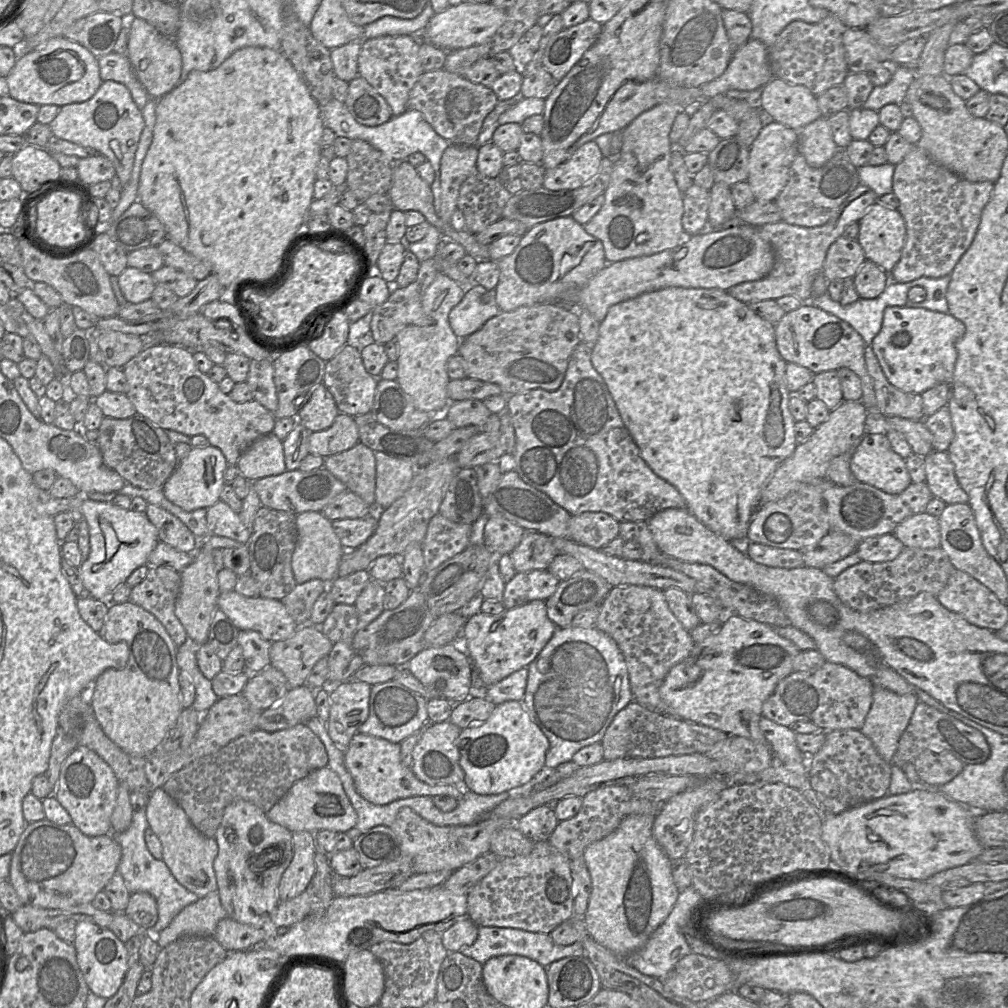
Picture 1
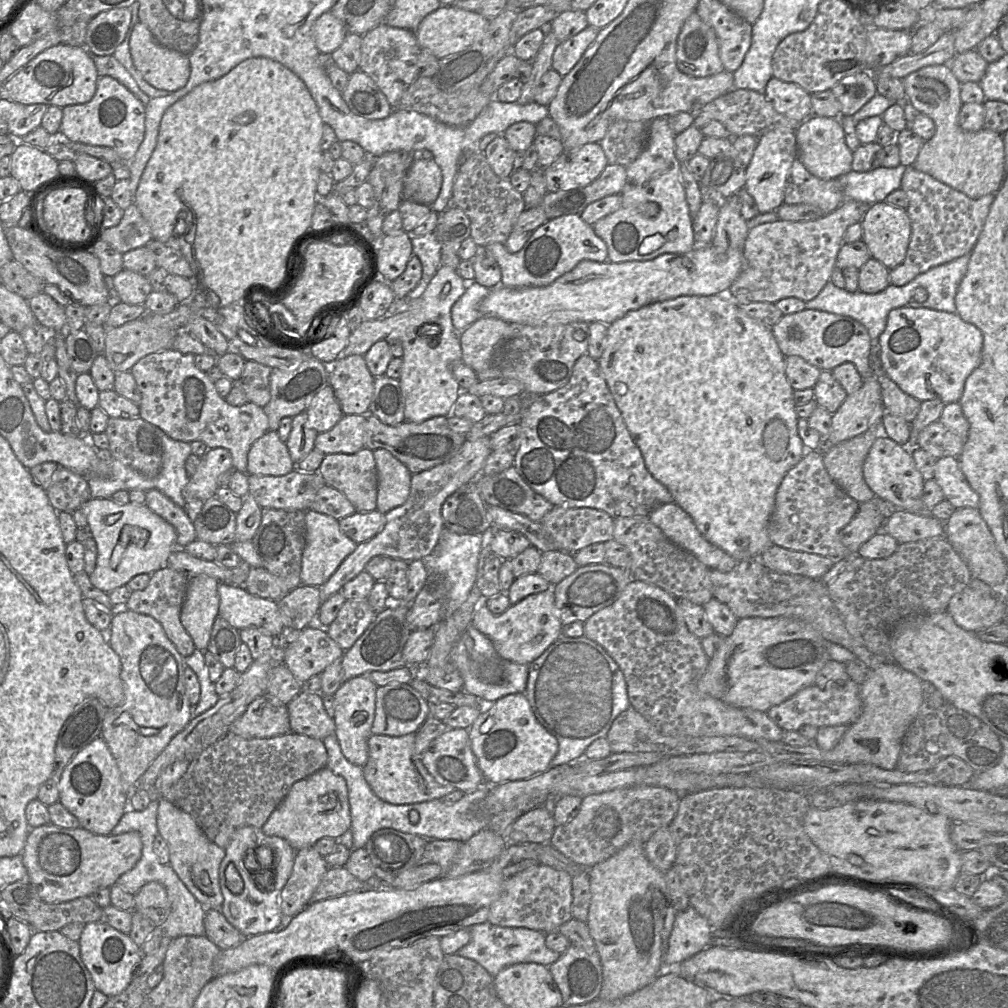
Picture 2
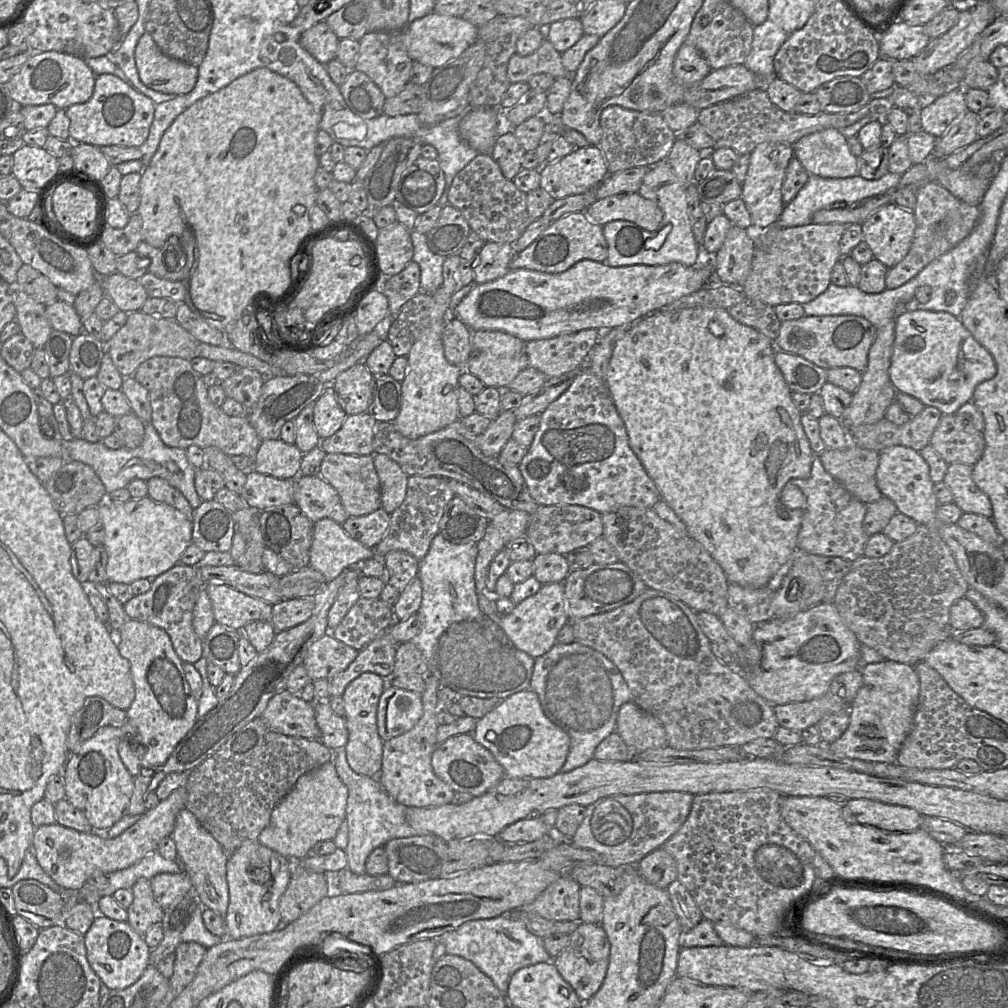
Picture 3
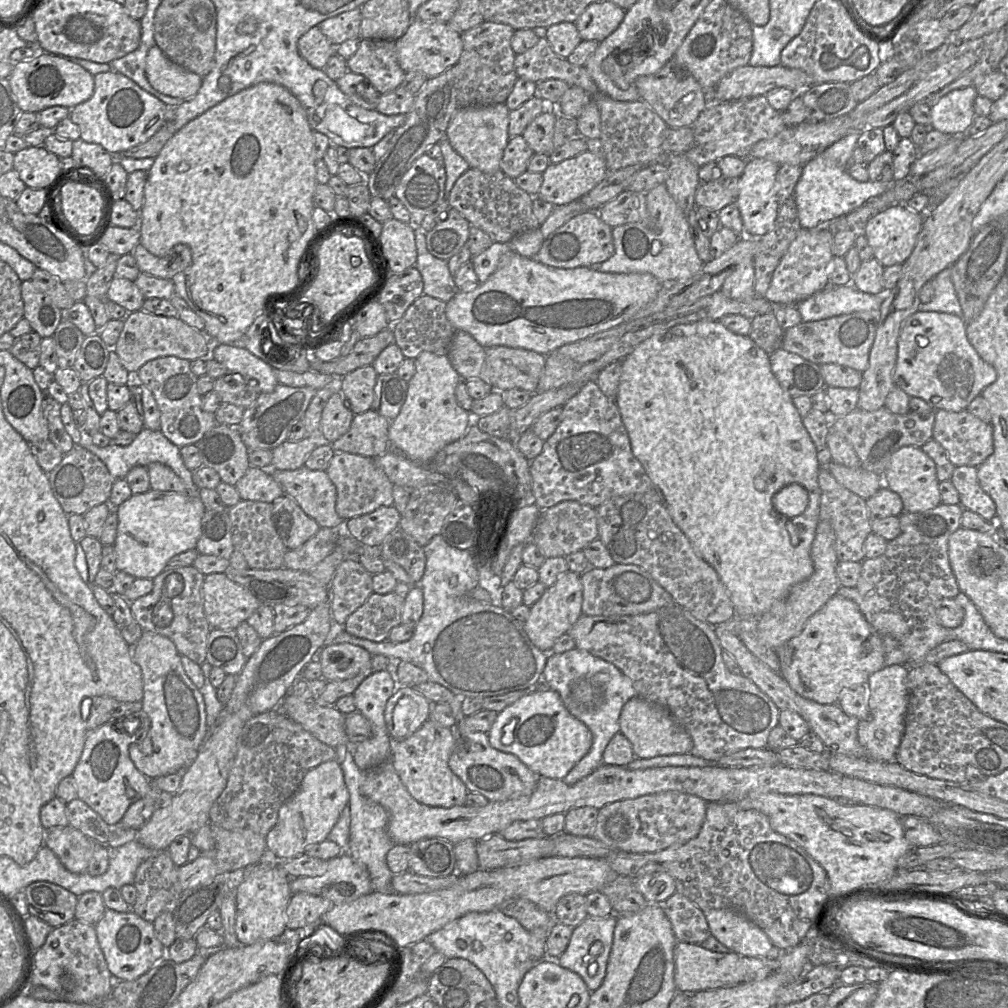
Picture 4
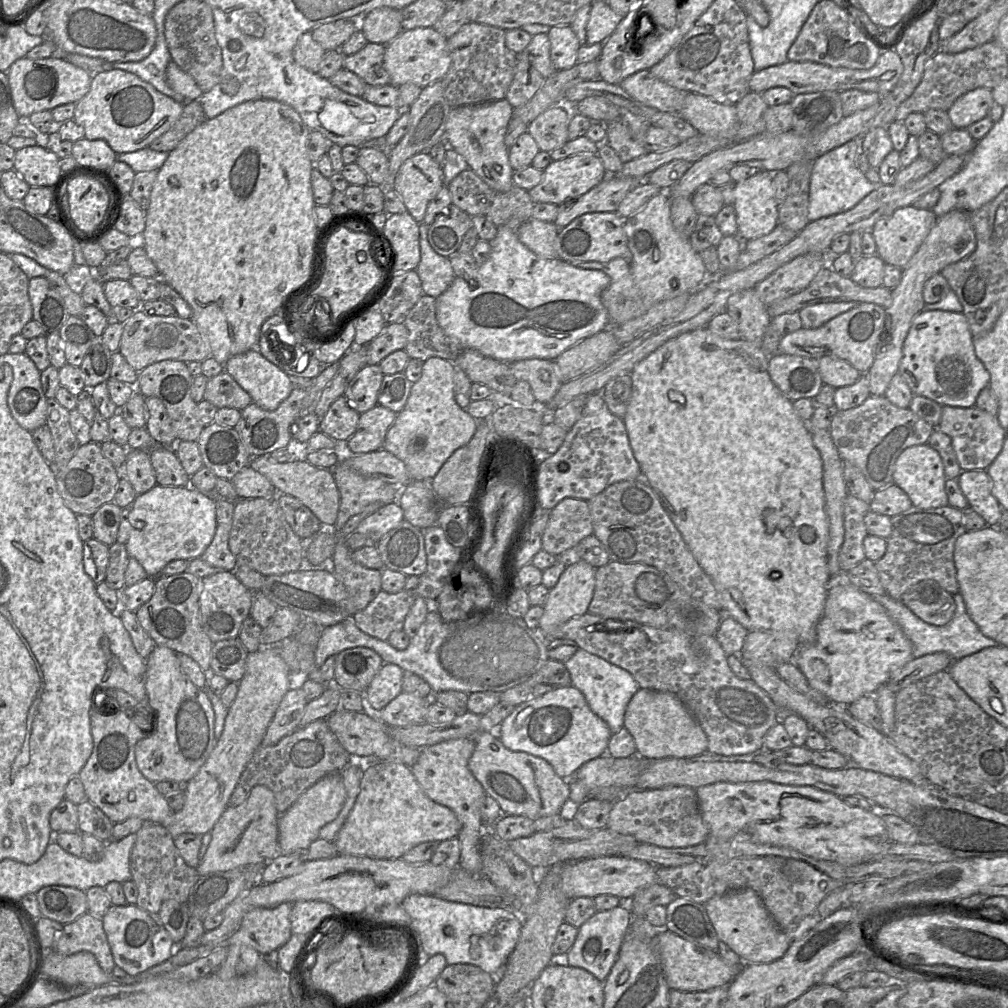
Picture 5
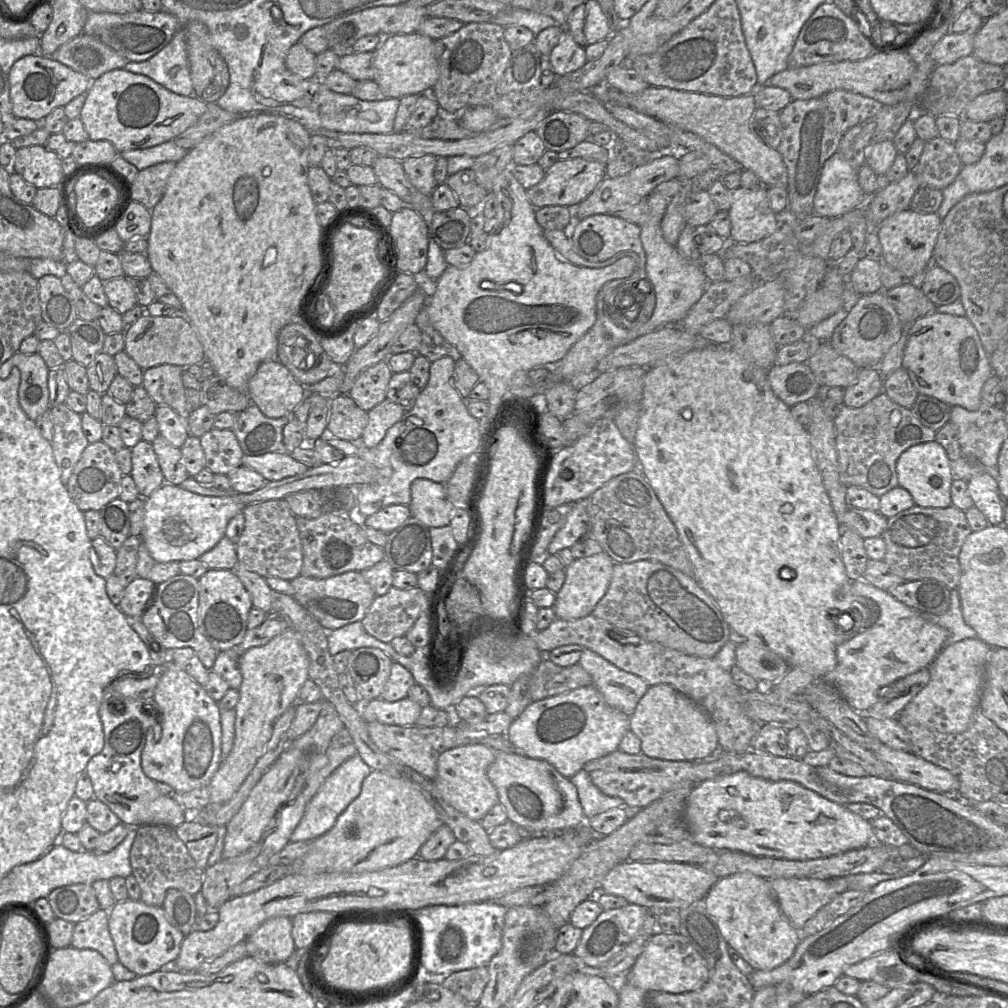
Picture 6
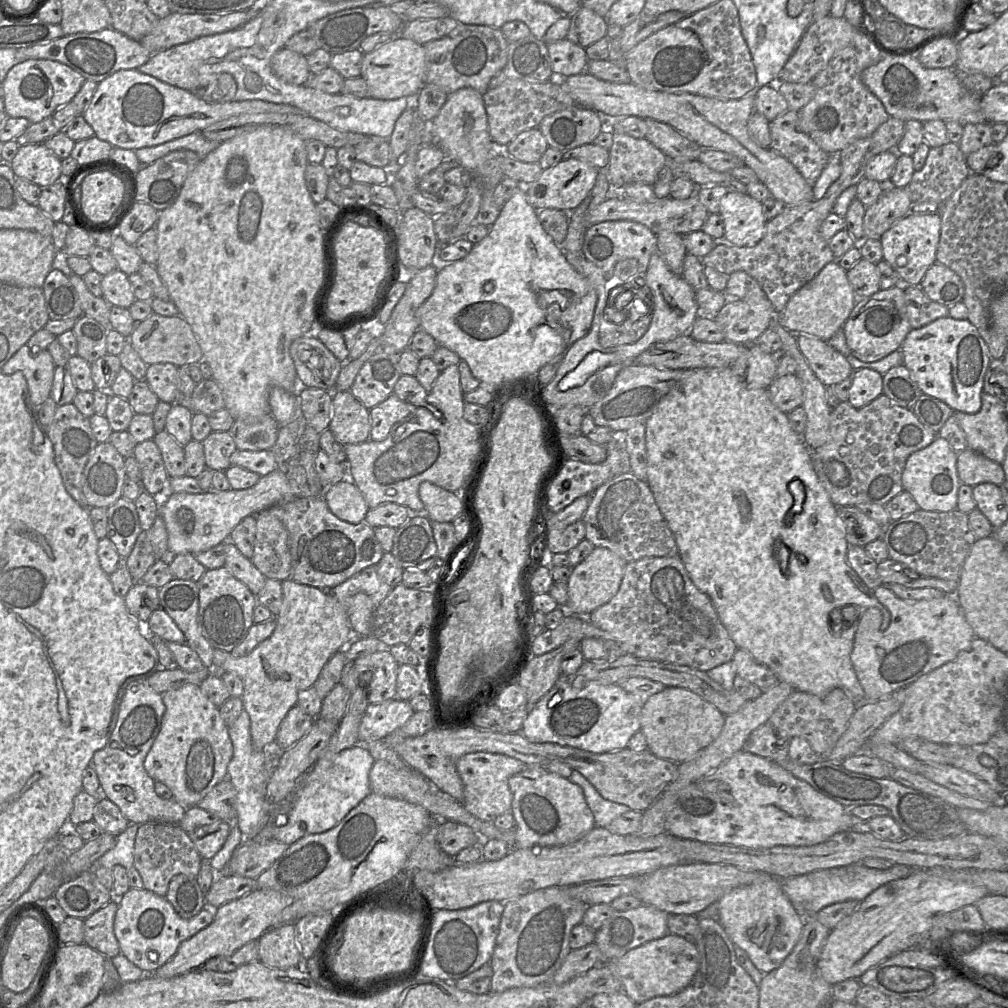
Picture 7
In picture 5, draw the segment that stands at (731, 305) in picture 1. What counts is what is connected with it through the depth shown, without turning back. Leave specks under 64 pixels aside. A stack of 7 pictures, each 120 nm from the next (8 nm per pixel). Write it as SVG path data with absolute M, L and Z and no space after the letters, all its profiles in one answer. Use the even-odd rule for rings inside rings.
M707 327L683 333L668 340L635 365L630 373L632 394L623 422L643 479L655 491L695 560L711 579L721 599L723 616L732 617L749 632L793 632L800 645L807 645L816 639L816 627L823 615L831 586L827 566L829 522L825 511L822 459L813 444L808 424L799 418L792 401L772 382L768 373L768 359L769 356L758 345L743 339L723 339Z

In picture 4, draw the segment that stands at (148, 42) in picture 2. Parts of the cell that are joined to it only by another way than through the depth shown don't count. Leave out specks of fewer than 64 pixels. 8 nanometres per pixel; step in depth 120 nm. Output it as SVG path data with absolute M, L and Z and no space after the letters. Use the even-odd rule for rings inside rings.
M156 45L148 50L145 74L154 89L176 98L194 97L202 84L201 76L171 61Z

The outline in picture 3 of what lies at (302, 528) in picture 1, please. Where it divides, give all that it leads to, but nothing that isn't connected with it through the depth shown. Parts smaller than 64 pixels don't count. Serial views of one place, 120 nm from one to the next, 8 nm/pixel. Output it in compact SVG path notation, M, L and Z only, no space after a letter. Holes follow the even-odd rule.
M322 518L314 523L309 566L321 572L327 582L344 569L372 558L375 558L374 549L350 537L335 520Z

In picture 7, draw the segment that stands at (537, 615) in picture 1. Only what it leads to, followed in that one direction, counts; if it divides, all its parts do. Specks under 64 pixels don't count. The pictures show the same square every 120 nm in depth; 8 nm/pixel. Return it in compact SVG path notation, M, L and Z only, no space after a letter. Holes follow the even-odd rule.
M595 547L592 553L573 568L567 581L568 600L566 607L568 613L588 617L594 610L609 602L618 592L627 562L611 550Z

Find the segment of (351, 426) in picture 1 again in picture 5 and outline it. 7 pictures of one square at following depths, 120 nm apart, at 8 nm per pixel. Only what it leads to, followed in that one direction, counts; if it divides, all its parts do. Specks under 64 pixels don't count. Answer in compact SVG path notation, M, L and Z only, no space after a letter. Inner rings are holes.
M379 404L360 414L355 433L341 445L344 453L361 454L383 449L386 433L397 413Z

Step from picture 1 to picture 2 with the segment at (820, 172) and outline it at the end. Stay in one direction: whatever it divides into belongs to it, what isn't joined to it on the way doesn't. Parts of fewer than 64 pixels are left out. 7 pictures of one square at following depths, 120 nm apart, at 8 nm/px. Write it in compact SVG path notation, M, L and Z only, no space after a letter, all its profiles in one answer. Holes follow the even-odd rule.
M798 158L794 160L785 189L785 204L809 204L820 208L824 214L829 214L844 200L841 178L817 178L808 172Z

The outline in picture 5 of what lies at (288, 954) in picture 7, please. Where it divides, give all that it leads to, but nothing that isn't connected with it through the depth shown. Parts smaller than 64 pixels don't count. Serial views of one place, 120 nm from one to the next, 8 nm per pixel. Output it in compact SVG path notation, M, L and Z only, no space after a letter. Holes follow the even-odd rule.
M292 903L274 908L255 908L245 914L230 944L245 944L261 955L275 954L292 936L290 914Z

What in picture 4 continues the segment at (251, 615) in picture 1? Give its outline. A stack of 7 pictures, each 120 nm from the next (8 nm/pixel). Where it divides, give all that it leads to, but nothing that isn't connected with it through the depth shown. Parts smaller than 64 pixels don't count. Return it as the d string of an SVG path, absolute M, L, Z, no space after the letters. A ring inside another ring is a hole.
M225 573L206 575L202 585L205 617L211 628L236 630L262 604Z

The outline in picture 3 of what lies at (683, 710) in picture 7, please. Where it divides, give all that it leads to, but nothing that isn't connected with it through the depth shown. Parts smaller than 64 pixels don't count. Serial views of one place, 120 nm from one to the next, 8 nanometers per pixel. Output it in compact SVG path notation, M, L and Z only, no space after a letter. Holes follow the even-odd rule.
M633 701L624 703L618 713L616 732L633 753L668 745L662 723Z

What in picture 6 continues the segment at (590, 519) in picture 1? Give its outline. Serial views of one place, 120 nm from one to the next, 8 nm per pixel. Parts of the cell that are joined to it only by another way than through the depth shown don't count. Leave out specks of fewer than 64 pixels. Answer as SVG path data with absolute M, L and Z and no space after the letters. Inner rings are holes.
M583 503L564 504L571 505L564 525L557 531L551 543L548 546L547 553L555 555L560 550L571 548L579 539L588 534L588 515Z

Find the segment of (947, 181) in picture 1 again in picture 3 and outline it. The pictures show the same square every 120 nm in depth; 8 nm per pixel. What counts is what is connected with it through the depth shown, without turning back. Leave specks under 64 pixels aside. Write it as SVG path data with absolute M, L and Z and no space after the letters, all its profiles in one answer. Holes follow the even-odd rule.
M935 182L916 188L915 195L917 201L913 214L916 228L911 248L902 261L888 270L885 281L887 289L895 289L907 283L932 261L950 251L972 232L980 218L980 205L961 201Z

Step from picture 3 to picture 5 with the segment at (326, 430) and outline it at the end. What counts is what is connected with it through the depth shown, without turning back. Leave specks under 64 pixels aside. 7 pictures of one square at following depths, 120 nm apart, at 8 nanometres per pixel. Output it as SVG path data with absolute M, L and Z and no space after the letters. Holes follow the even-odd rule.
M345 396L337 398L321 418L319 430L330 436L340 445L355 433L360 414L350 406Z

